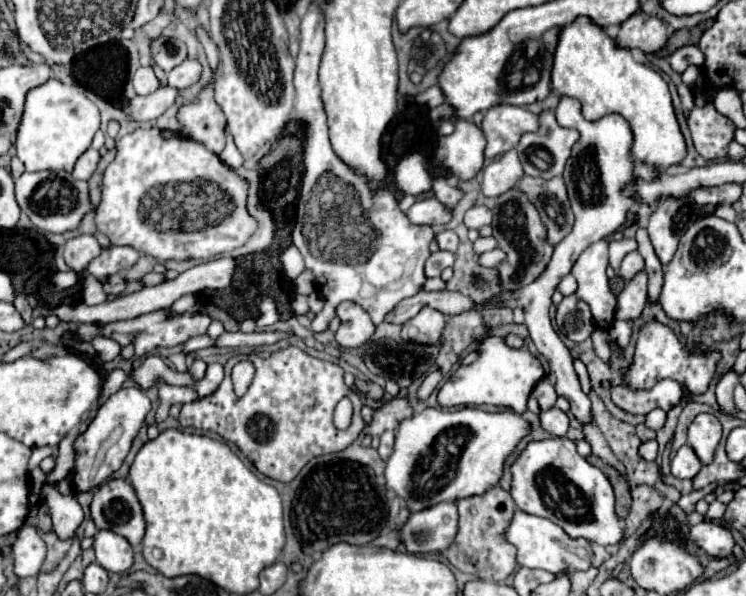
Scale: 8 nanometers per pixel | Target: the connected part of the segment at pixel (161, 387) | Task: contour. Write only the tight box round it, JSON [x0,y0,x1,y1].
[156,383,196,421]

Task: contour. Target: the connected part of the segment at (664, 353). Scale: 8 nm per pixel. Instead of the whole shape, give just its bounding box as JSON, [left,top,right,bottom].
[626,323,718,393]

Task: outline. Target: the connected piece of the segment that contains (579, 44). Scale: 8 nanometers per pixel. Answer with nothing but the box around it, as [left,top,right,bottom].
[552,17,686,173]

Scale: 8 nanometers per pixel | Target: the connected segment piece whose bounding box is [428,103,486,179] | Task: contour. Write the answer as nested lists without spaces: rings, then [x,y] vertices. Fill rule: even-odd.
[[[444,103],[430,109],[428,115],[434,121],[444,117],[454,123],[454,133],[438,139],[434,159],[440,161],[454,177],[472,179],[484,165],[484,131],[474,121],[452,117],[452,109]]]

